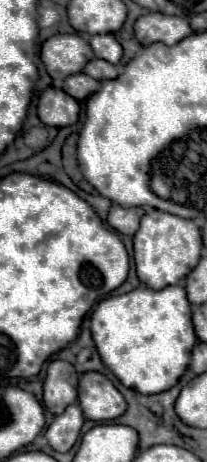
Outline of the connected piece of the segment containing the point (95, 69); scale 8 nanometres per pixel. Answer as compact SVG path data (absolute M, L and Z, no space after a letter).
M94 58L90 60L86 66L84 66L84 74L92 76L94 80L102 82L102 80L112 80L118 76L118 68L106 60L100 60L100 58Z

